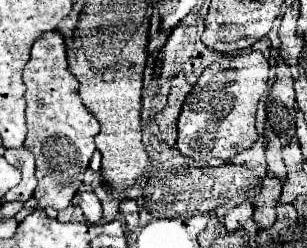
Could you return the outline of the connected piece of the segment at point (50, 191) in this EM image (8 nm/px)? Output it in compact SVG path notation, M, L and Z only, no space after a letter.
M48 31L40 39L36 39L30 61L24 65L24 85L28 123L28 137L24 147L28 147L28 151L32 151L36 159L38 187L34 193L36 207L22 209L16 215L18 223L28 213L44 211L46 207L64 211L72 203L82 183L84 171L88 169L88 163L96 151L94 137L98 133L98 121L80 101L78 79L68 71L64 39L58 31Z

